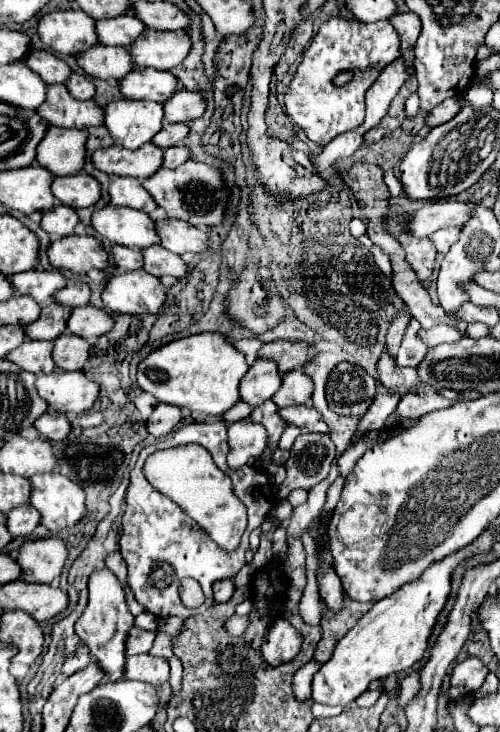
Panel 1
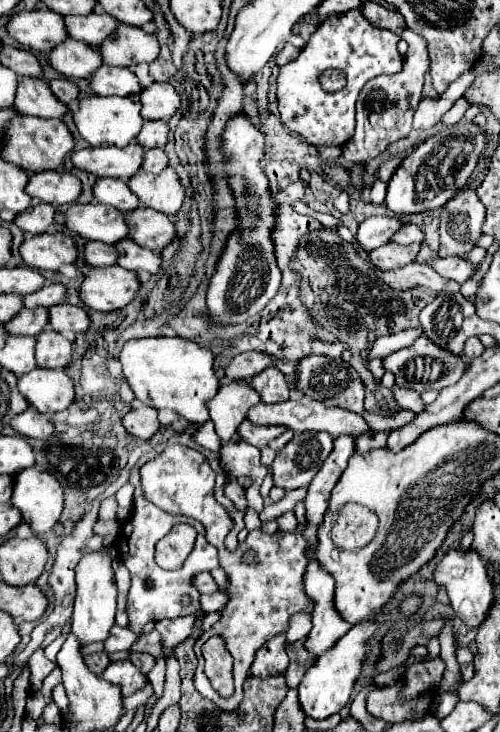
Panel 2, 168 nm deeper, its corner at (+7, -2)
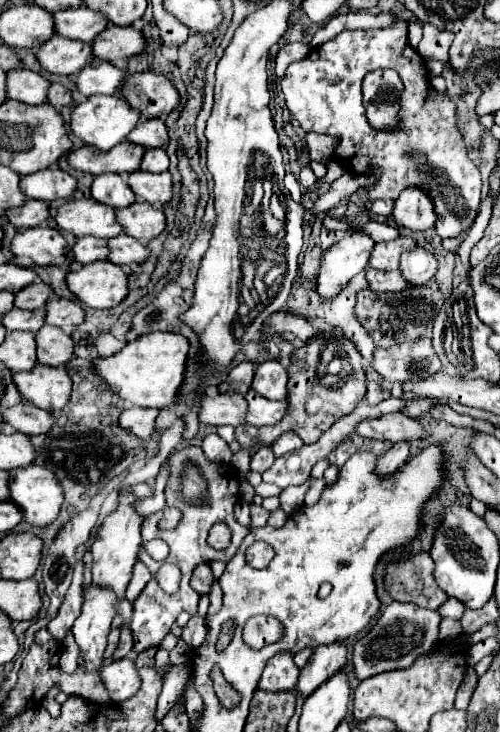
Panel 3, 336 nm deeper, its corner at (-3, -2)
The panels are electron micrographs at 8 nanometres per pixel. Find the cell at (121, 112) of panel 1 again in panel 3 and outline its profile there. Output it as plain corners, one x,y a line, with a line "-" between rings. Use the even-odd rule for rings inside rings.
96,95
96,97
88,97
84,103
76,105
76,109
72,111
72,121
70,121
70,129
74,135
78,135
84,143
94,141
90,145
100,147
102,151
112,149
114,145
126,141
126,135
138,125
140,121
140,111
130,107
130,103
120,97
120,95

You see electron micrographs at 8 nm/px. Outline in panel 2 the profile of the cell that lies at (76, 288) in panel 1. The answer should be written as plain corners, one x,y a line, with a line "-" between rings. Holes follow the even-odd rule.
48,283
40,291
34,291
32,295
24,295
24,307
26,309
36,309
36,307
52,307
64,301
66,289
60,283

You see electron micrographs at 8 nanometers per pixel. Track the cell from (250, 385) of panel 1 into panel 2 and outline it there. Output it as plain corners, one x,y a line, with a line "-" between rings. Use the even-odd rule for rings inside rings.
248,381
222,385
220,391
208,401
210,419
222,443
228,443
232,439
238,425
246,419
248,409
256,403
260,403
260,395
250,387

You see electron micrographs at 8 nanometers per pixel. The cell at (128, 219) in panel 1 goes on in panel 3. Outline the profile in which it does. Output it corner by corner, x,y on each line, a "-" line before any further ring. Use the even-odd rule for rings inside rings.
74,199
58,209
56,223
60,229
74,233
76,237
116,237
124,229
116,219
116,211
110,205
94,199

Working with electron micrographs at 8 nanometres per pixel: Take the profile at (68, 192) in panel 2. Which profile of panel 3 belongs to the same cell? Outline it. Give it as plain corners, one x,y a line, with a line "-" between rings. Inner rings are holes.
46,169
22,177
20,187
28,199
40,199
52,203
70,199
78,187
78,181
62,169

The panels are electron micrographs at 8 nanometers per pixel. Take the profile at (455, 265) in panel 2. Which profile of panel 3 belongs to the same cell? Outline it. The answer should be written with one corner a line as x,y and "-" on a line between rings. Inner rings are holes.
416,247
414,251
406,251
402,253
402,259
400,259
400,271
402,271
402,277
412,283
412,285
424,285
428,283
436,271
438,271
438,259
434,253
422,249
422,247

